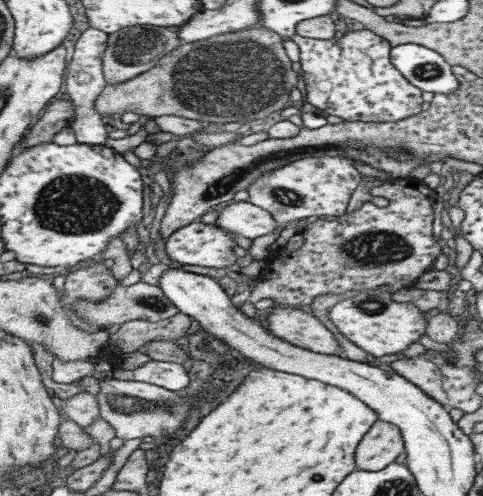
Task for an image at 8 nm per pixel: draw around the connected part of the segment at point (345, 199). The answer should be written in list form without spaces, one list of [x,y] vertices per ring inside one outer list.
[[[321,155],[318,157],[305,157],[301,159],[295,159],[285,166],[279,166],[271,172],[265,172],[261,174],[253,184],[249,184],[245,190],[248,197],[246,201],[254,204],[263,210],[266,210],[271,214],[271,218],[275,223],[275,230],[271,234],[263,234],[263,236],[257,236],[257,238],[251,239],[250,247],[248,248],[249,254],[253,260],[263,260],[267,255],[266,247],[270,246],[274,240],[279,236],[280,231],[285,228],[289,221],[295,219],[314,219],[314,218],[332,218],[343,215],[349,202],[351,192],[357,188],[357,184],[361,182],[364,176],[357,171],[355,162],[357,160],[352,159],[348,155]]]

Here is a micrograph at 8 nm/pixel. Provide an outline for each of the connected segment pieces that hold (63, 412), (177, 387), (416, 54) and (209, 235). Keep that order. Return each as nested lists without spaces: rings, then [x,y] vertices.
[[[81,392],[67,400],[62,400],[60,408],[59,414],[62,419],[73,420],[75,424],[83,428],[93,424],[99,418],[97,398],[87,392]]]
[[[153,360],[135,370],[115,368],[111,371],[111,375],[115,380],[147,382],[173,392],[183,391],[189,384],[187,373],[181,365]]]
[[[409,42],[393,46],[388,55],[395,70],[420,91],[451,94],[459,88],[450,64],[429,47]]]
[[[195,220],[187,226],[182,226],[174,230],[167,238],[165,243],[165,254],[177,262],[177,264],[189,264],[189,266],[201,266],[201,268],[223,268],[235,264],[235,254],[233,248],[237,246],[235,240],[231,238],[231,233],[214,223],[201,223]]]

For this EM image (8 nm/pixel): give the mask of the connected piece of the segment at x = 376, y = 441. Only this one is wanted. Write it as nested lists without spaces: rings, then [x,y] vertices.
[[[377,419],[359,441],[354,454],[357,471],[377,471],[392,464],[403,452],[398,427]]]

